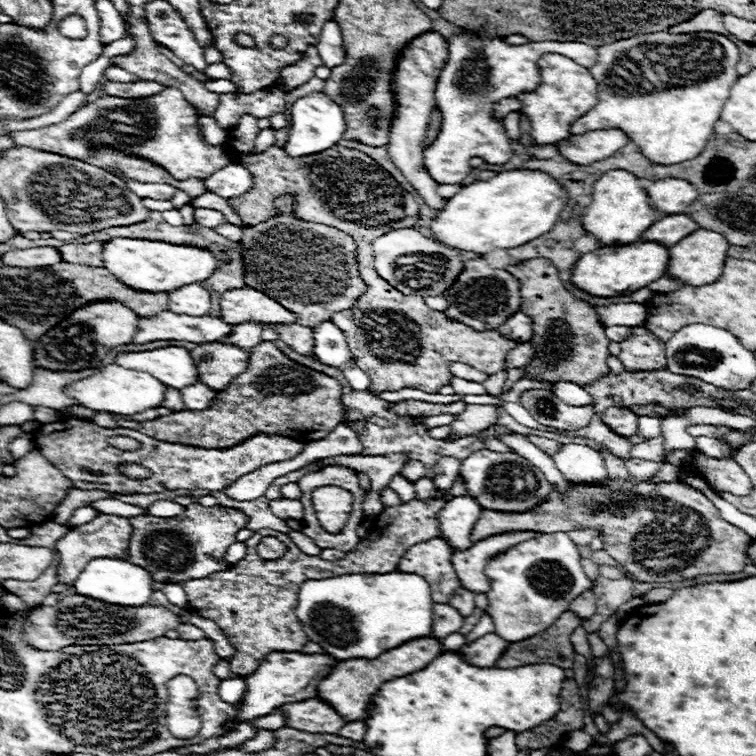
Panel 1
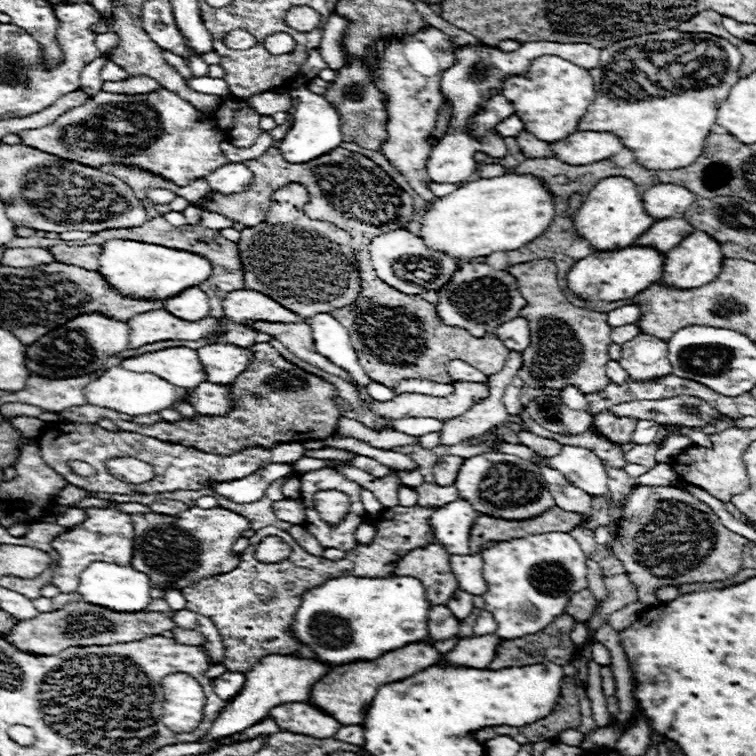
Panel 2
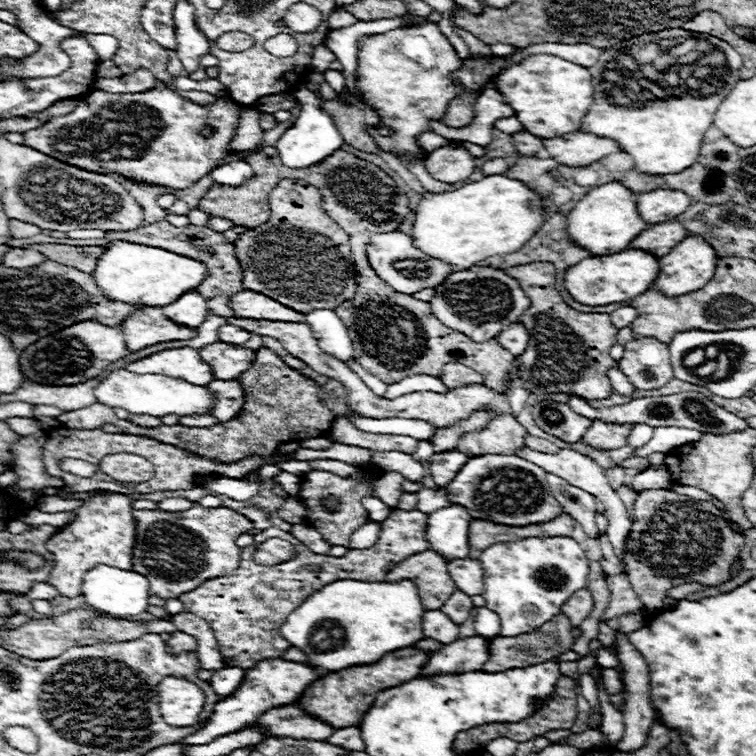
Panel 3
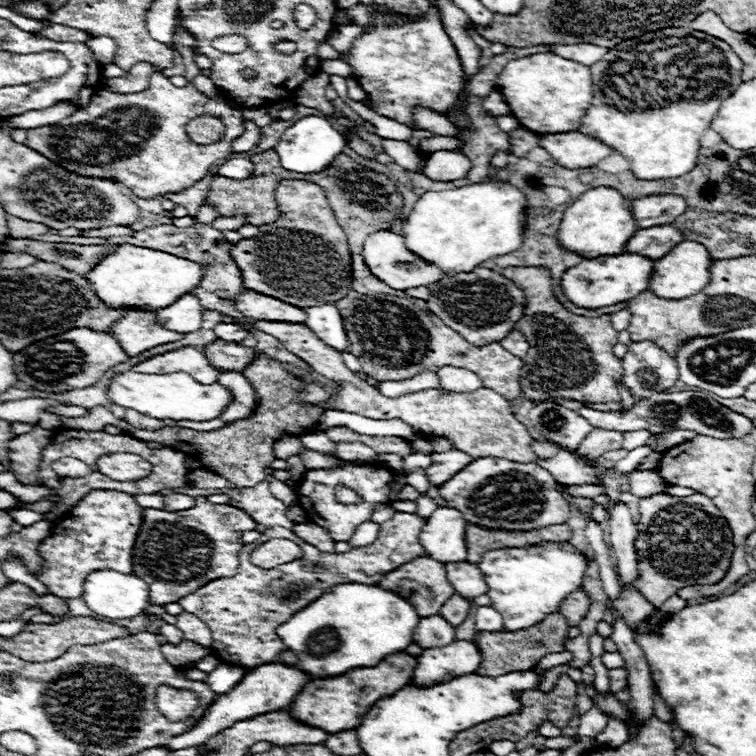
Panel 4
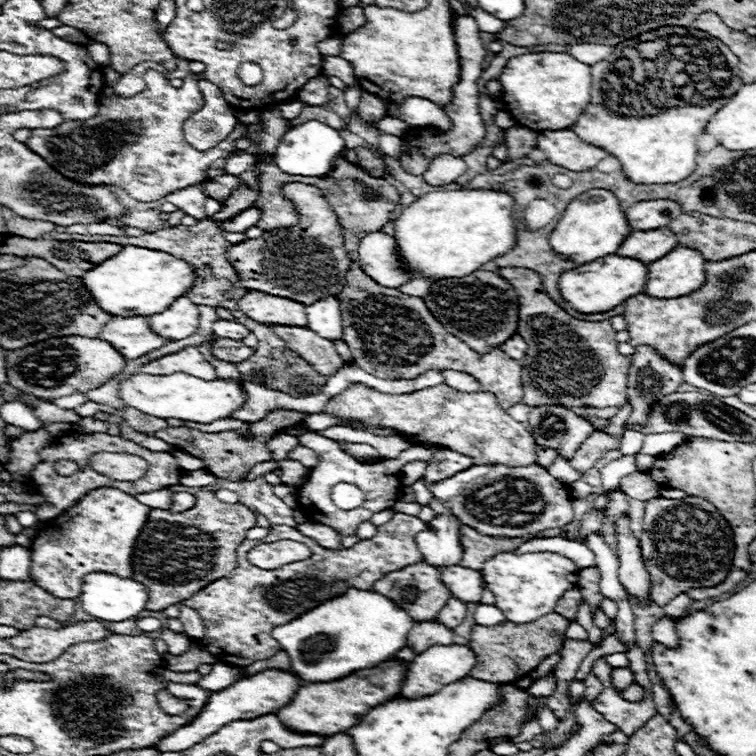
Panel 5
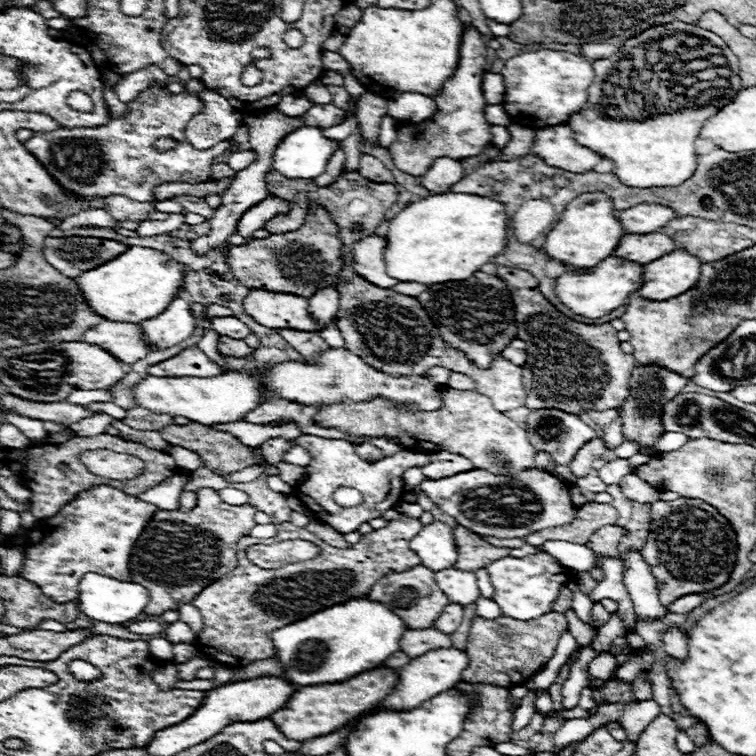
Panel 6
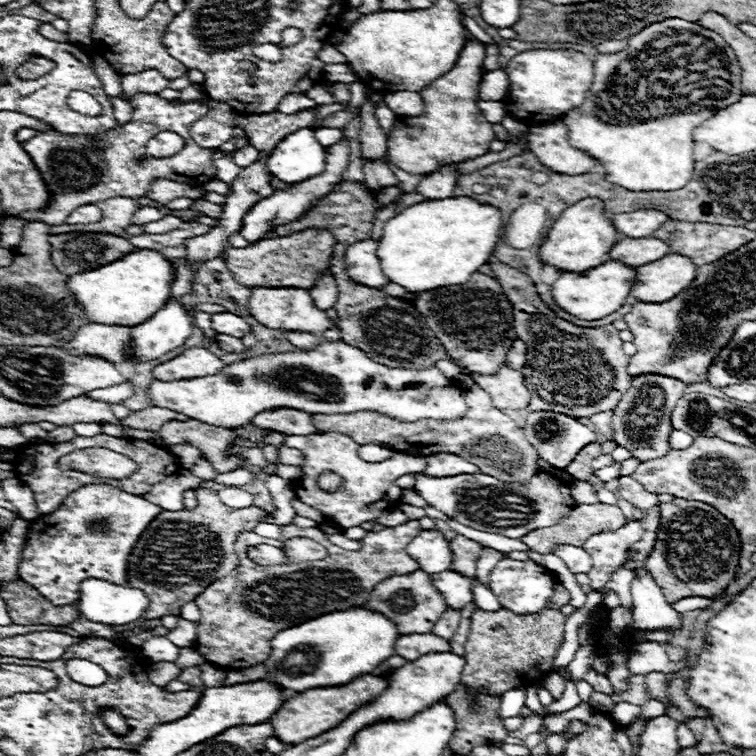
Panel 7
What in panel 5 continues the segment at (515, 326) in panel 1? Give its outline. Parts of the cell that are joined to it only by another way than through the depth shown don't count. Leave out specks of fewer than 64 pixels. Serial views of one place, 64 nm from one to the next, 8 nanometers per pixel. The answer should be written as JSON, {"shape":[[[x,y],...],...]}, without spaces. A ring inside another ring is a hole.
{"shape":[[[514,334],[510,340],[506,340],[506,342],[502,344],[502,348],[504,348],[504,352],[508,352],[508,356],[514,356],[518,362],[522,362],[524,356],[526,356],[528,344],[526,344],[518,334]]]}

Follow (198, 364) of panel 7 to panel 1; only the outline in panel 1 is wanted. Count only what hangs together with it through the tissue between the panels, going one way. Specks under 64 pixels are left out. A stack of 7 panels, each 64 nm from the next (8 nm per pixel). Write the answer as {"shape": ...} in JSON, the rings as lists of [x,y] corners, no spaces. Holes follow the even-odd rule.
{"shape":[[[158,348],[148,352],[128,352],[118,354],[116,364],[128,370],[148,372],[154,378],[162,380],[162,384],[170,388],[184,388],[190,384],[196,384],[196,364],[192,360],[192,354],[186,348]]]}

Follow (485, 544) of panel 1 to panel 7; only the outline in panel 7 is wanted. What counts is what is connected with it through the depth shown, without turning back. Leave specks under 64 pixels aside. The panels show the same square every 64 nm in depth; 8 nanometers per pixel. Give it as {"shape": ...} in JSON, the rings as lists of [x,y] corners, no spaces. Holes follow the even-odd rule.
{"shape":[[[446,570],[440,574],[432,574],[432,584],[438,588],[438,592],[444,596],[448,608],[456,608],[462,610],[466,604],[472,602],[472,578],[464,578],[458,572]]]}

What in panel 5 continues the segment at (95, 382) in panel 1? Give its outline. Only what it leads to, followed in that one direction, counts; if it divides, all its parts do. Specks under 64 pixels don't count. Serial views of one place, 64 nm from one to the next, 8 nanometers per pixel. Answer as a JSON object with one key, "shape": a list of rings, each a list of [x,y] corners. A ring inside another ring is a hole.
{"shape":[[[136,374],[124,384],[120,384],[120,396],[122,400],[138,408],[146,414],[158,416],[158,418],[178,418],[188,422],[200,422],[210,424],[214,420],[230,418],[236,408],[242,408],[246,402],[246,392],[240,382],[236,380],[202,380],[196,376],[152,376],[152,374]]]}

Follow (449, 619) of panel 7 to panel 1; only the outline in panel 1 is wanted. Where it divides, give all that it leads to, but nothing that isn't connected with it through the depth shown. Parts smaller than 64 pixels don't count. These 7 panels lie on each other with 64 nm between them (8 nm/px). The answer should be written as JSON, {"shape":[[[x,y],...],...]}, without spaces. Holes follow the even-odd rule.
{"shape":[[[458,588],[456,596],[452,596],[452,600],[448,602],[450,606],[454,606],[462,616],[468,616],[476,606],[474,606],[474,594],[468,592],[466,588]]]}

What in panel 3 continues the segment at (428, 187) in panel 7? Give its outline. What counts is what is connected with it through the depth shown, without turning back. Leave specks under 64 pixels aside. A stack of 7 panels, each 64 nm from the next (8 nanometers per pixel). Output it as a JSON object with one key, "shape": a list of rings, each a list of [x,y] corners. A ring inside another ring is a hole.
{"shape":[[[444,146],[428,154],[426,170],[434,180],[454,184],[466,180],[476,168],[474,158],[460,146]]]}

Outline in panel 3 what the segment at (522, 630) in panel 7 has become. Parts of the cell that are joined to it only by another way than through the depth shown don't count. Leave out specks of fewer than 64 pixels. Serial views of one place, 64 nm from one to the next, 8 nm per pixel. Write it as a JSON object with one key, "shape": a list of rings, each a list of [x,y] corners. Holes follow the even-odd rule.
{"shape":[[[560,614],[552,620],[548,620],[548,624],[542,624],[540,628],[528,632],[528,634],[522,634],[522,636],[494,636],[488,640],[488,652],[490,652],[490,658],[488,662],[484,664],[484,672],[504,672],[504,670],[510,670],[510,668],[526,668],[526,666],[534,666],[534,664],[542,664],[546,660],[552,660],[556,658],[558,654],[566,652],[572,648],[572,626],[570,626],[570,620],[568,616]]]}

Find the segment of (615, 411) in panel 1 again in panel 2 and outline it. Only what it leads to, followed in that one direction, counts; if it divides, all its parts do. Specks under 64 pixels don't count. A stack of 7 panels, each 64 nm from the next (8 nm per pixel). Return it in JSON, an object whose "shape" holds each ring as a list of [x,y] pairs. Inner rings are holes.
{"shape":[[[600,412],[594,416],[592,426],[596,432],[604,438],[608,438],[614,444],[628,444],[632,438],[632,432],[636,428],[636,420],[630,418],[616,418],[610,412]]]}

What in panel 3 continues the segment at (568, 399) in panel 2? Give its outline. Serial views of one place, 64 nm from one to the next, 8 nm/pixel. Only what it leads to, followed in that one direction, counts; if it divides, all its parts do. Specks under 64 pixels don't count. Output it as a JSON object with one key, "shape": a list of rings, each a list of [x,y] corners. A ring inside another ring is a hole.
{"shape":[[[678,392],[672,396],[652,396],[652,398],[636,398],[628,404],[622,406],[612,406],[612,408],[602,408],[596,410],[592,408],[586,400],[578,396],[570,396],[570,408],[574,412],[580,412],[582,416],[588,416],[590,420],[604,420],[612,424],[648,424],[652,428],[658,426],[680,426],[680,428],[694,428],[704,434],[724,434],[724,432],[740,432],[748,428],[748,422],[718,404],[714,404],[708,396],[700,392]]]}

